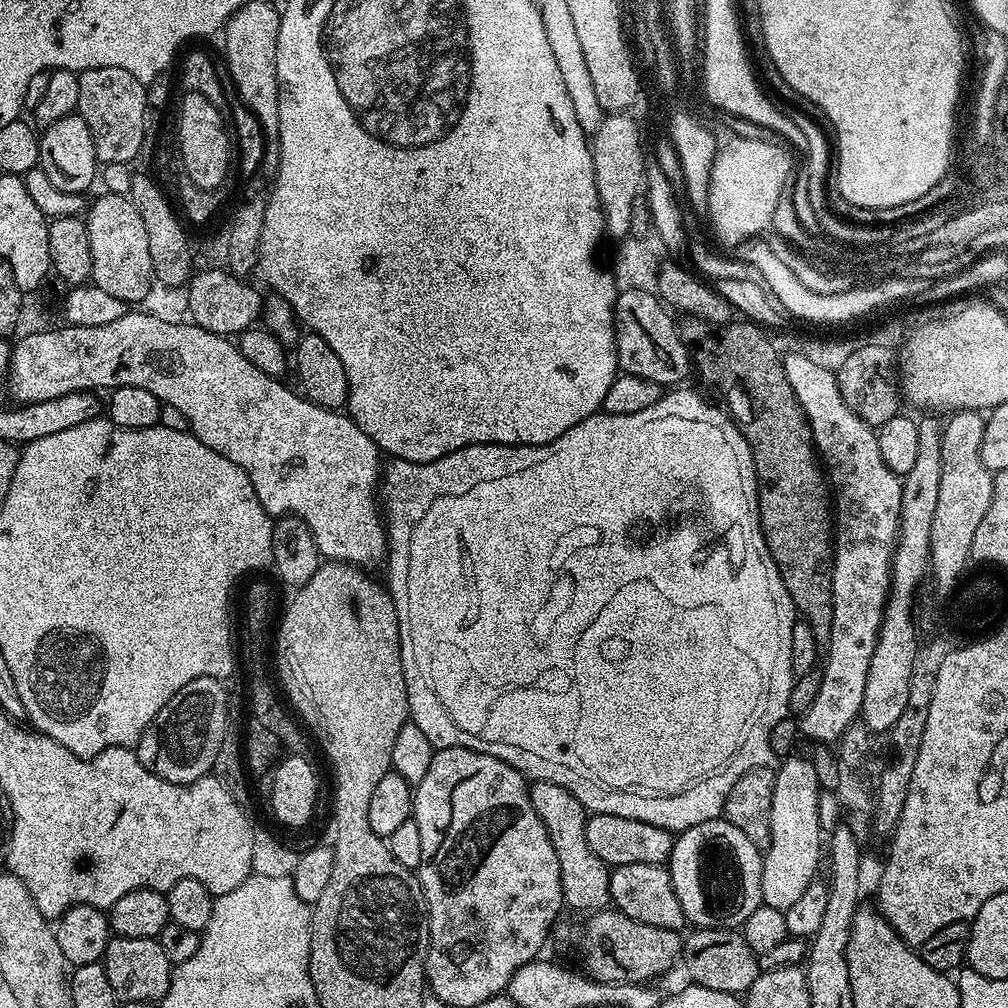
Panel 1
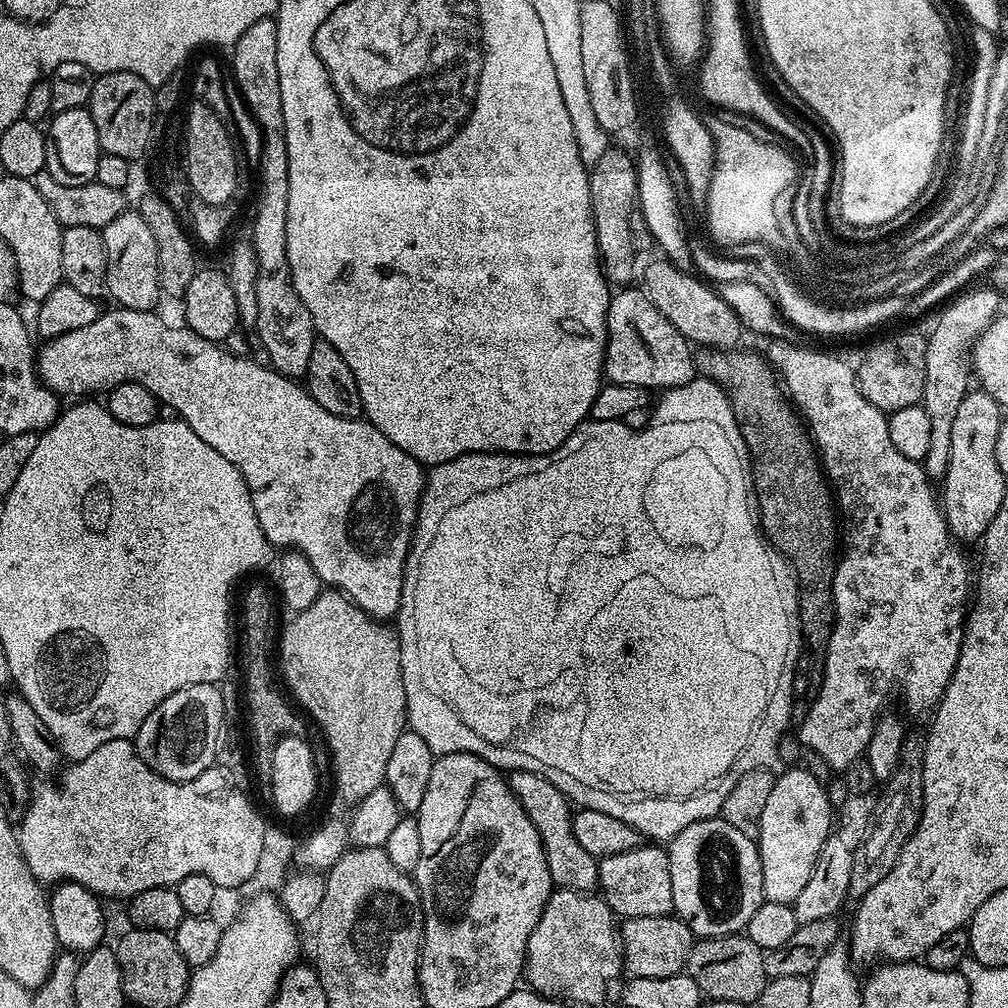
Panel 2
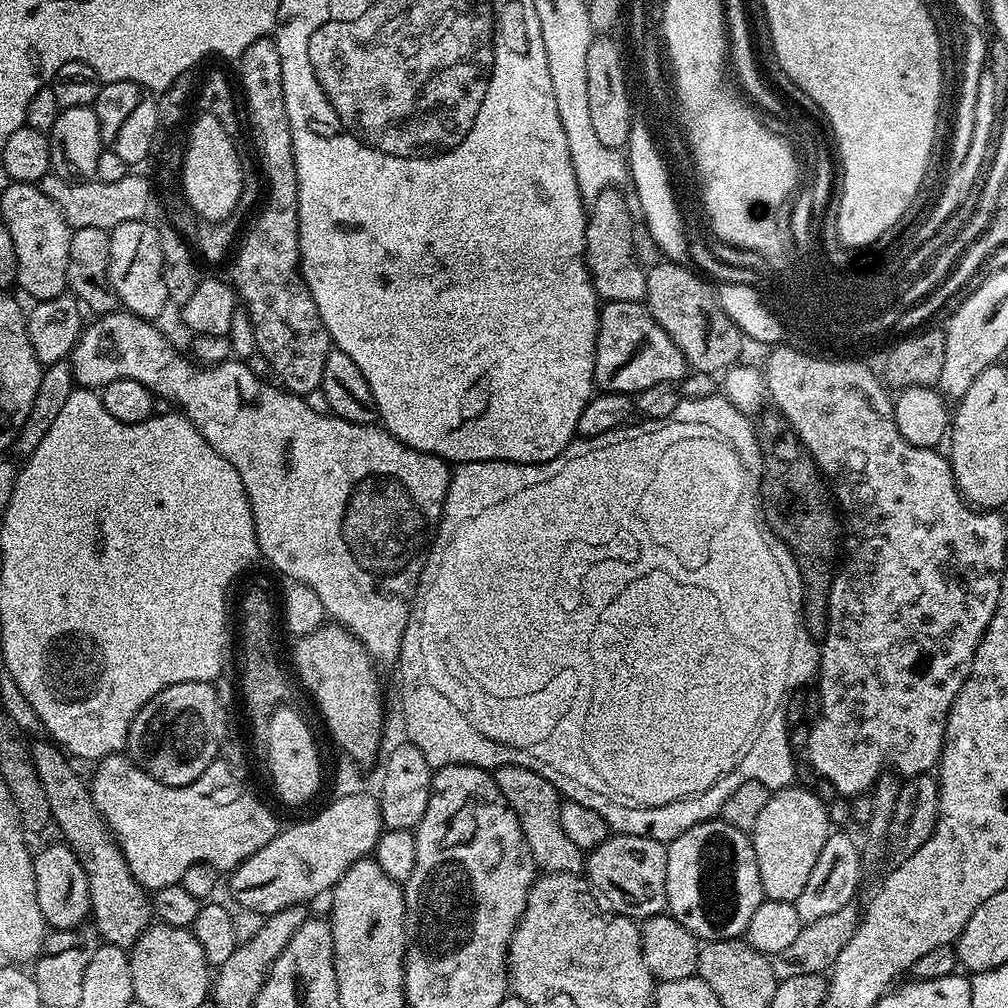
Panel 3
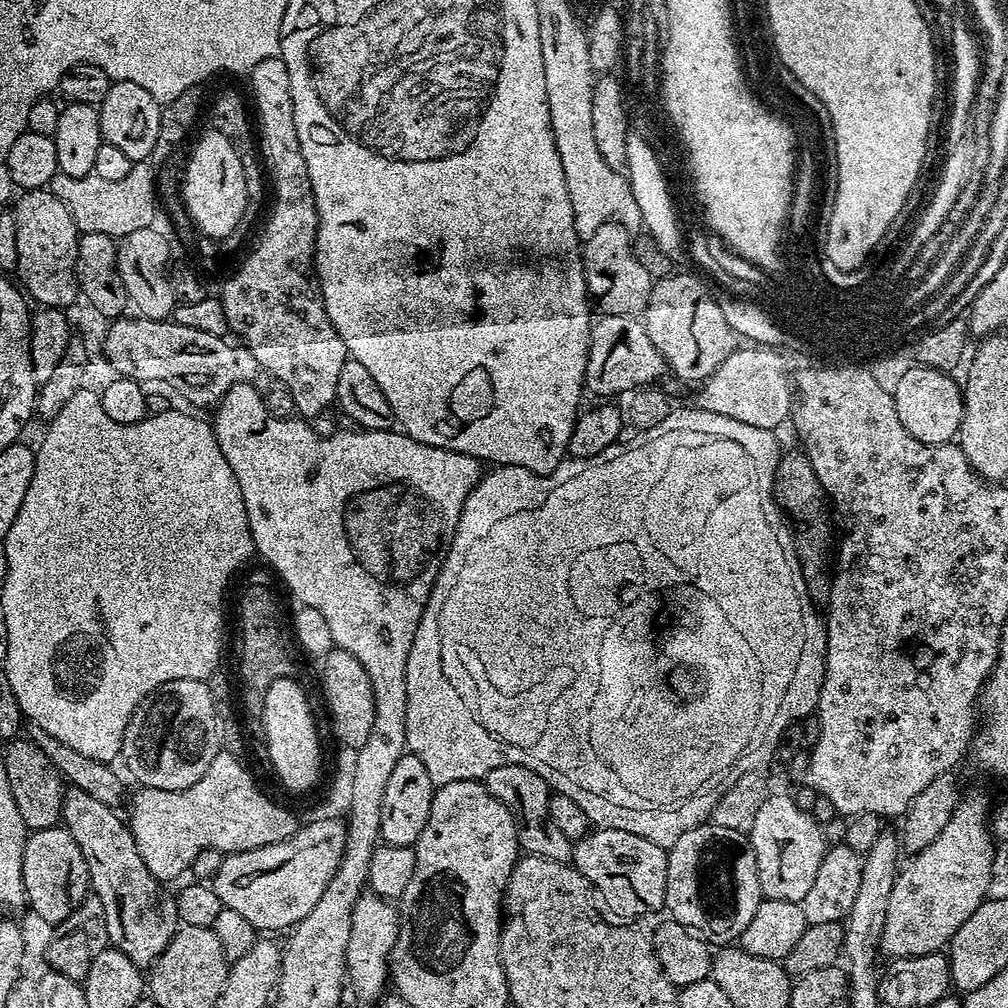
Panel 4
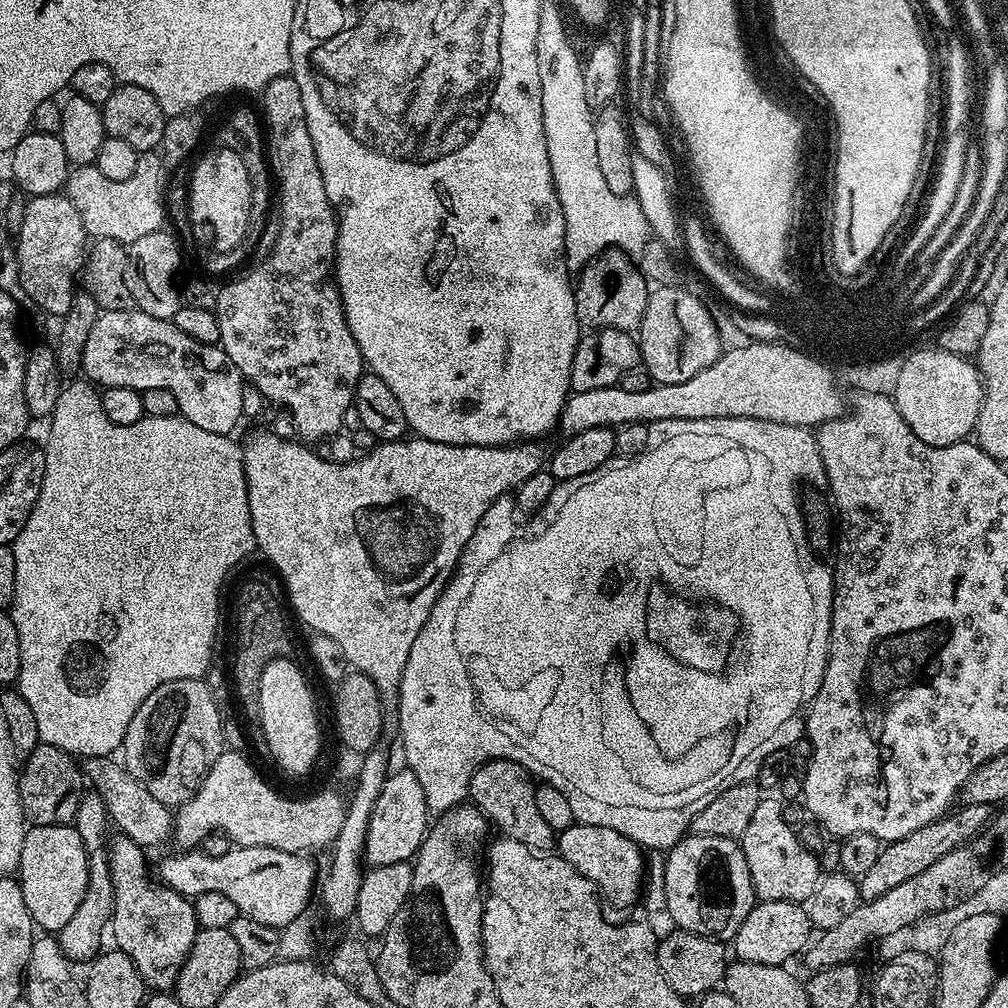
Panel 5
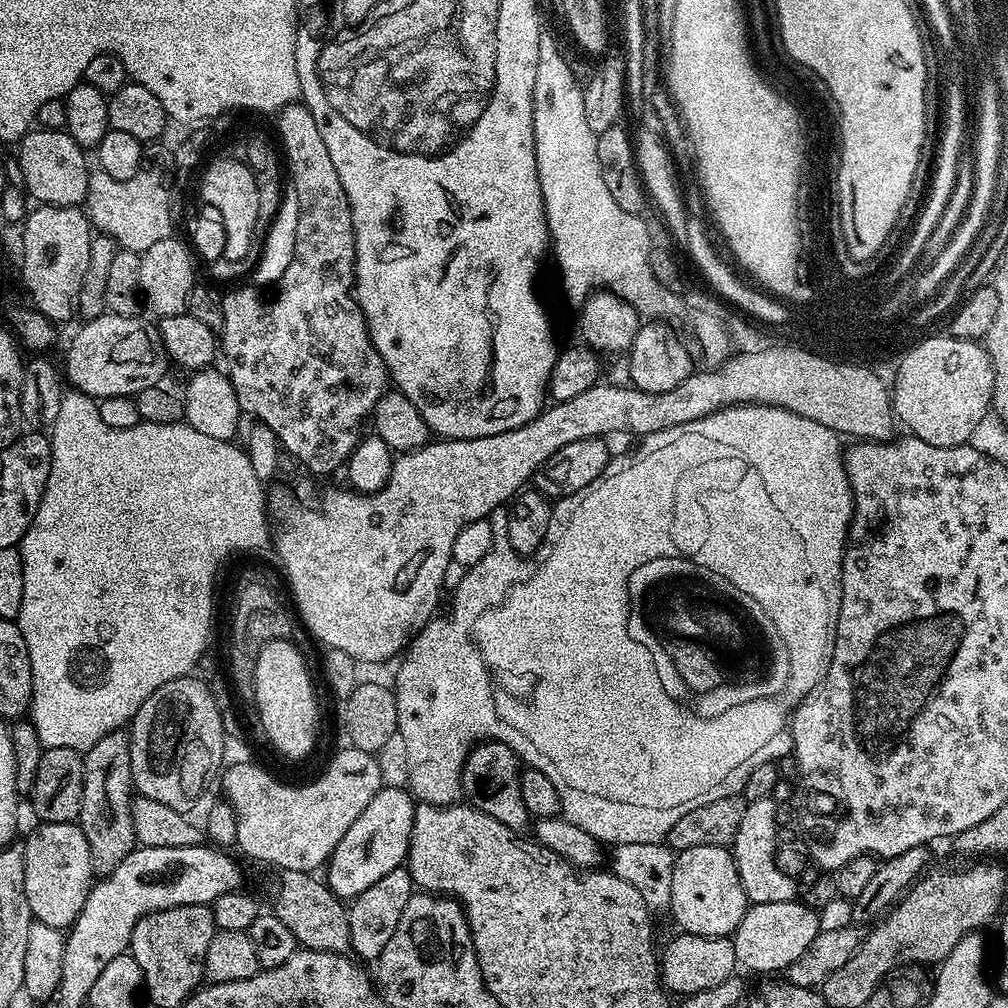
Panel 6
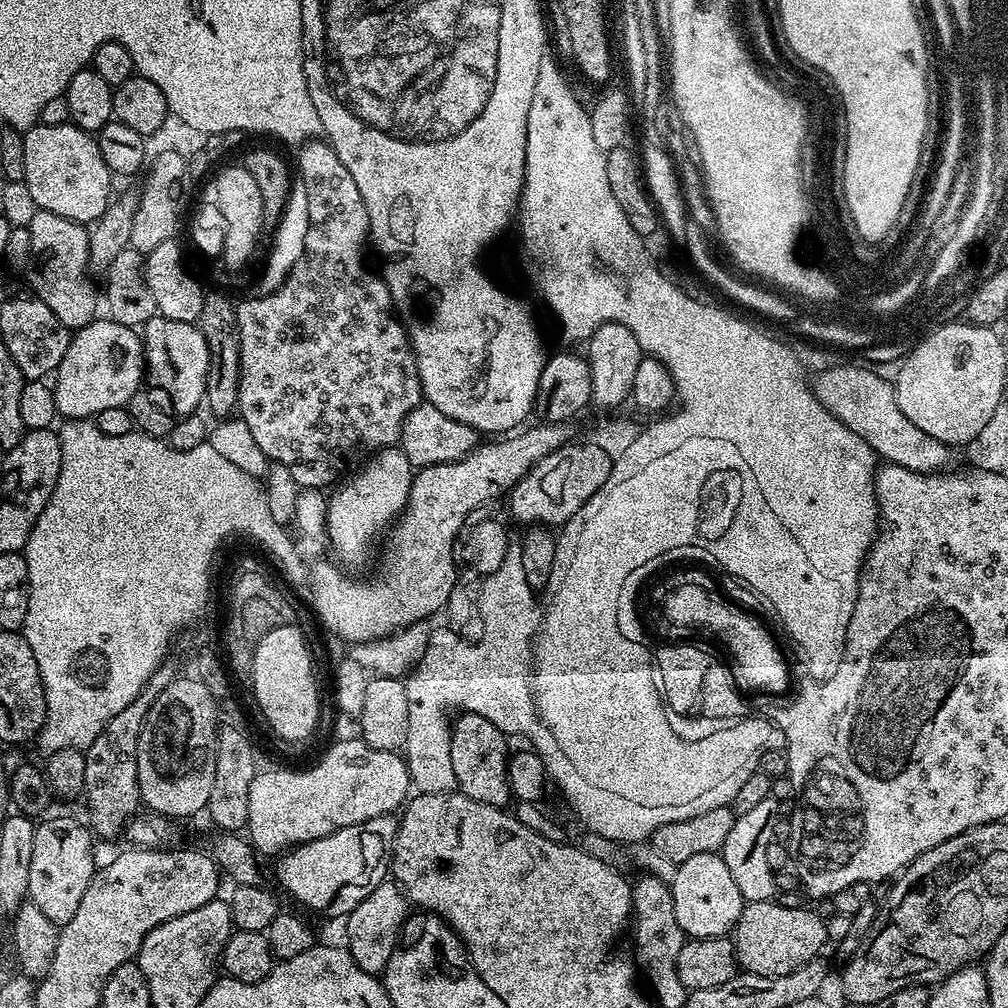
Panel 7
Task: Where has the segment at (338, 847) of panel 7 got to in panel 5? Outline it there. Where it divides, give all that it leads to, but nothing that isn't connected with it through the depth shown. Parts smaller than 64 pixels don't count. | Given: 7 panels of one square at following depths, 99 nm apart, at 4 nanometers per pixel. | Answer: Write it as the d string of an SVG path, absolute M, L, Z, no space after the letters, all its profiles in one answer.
M407 766L401 767L401 772L393 771L382 786L382 794L378 794L378 802L366 830L365 861L373 868L390 866L403 860L411 861L419 852L420 843L427 836L429 827L430 813L422 782L418 782Z

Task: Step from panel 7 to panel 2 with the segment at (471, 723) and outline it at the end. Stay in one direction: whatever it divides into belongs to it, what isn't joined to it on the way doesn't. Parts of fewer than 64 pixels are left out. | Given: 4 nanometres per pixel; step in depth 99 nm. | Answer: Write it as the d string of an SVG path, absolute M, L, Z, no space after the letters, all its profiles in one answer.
M513 771L507 777L507 782L542 838L553 885L573 888L579 892L595 893L600 883L600 866L597 857L586 854L586 850L578 846L578 838L574 838L572 833L574 808L568 797L560 793L558 786L533 772Z

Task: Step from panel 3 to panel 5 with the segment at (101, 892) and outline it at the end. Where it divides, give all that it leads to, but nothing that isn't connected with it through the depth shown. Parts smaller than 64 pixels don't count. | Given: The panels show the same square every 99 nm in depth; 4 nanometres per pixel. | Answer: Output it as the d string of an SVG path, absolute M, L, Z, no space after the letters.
M113 835L107 845L108 869L114 892L112 903L112 919L110 921L110 936L116 939L115 947L124 952L137 967L138 974L144 980L144 987L156 992L168 992L176 983L180 967L194 946L198 925L196 923L196 905L187 896L174 891L166 884L148 877L148 864L144 861L145 849L140 848L128 836Z

